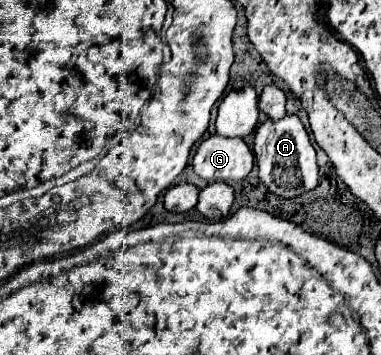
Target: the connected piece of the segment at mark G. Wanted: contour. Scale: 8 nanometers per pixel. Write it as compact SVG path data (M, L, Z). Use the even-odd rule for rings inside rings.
M211 135L193 157L193 171L209 181L241 181L253 169L253 153L243 139Z

